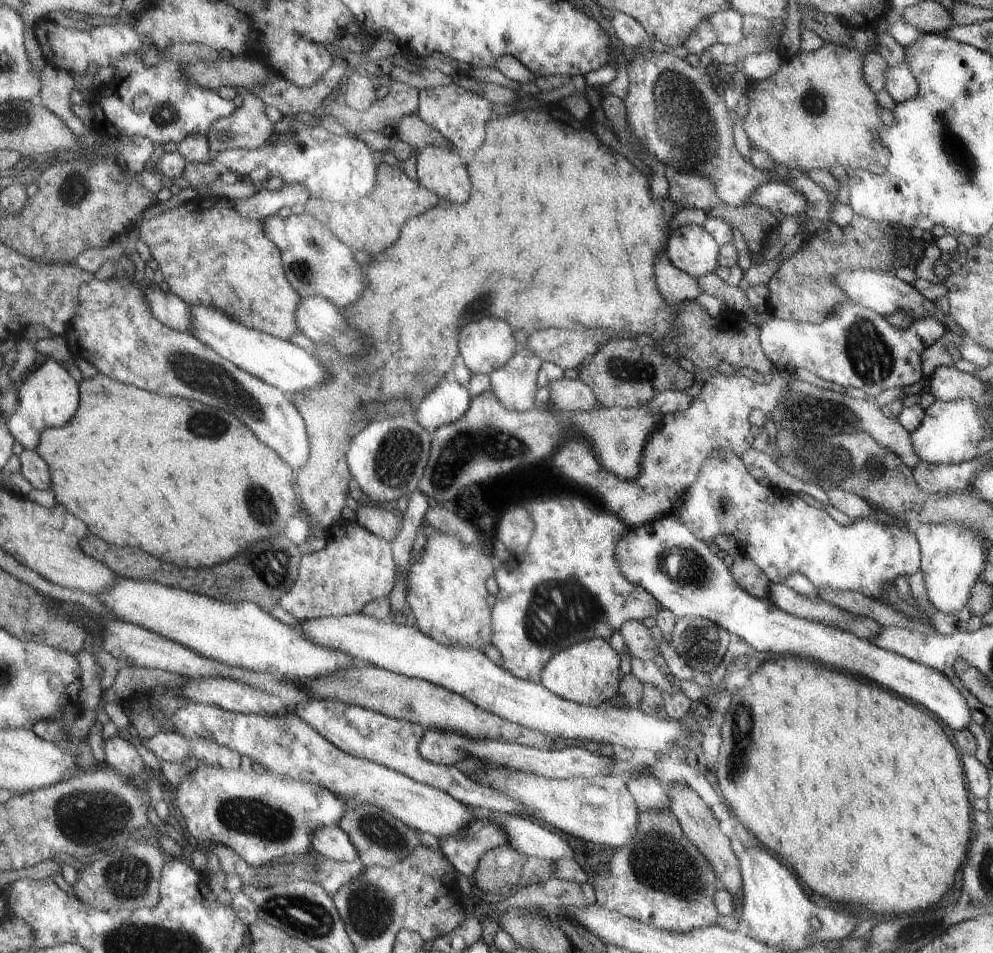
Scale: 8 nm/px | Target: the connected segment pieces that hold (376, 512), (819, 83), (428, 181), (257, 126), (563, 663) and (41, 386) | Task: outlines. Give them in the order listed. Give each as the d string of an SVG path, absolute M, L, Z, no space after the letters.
M371 502L369 506L359 506L355 510L355 516L361 526L391 542L401 534L401 528L403 528L403 520L391 512L391 506L387 508Z
M823 44L813 52L793 54L787 62L781 62L775 74L753 82L753 86L743 94L747 110L741 118L741 128L749 140L749 148L763 152L773 164L787 170L807 172L841 166L843 170L867 170L877 176L885 172L885 166L877 160L877 152L871 150L881 120L877 116L875 92L863 80L863 58L867 54L869 52L861 54L847 46Z
M427 146L417 152L419 182L453 202L467 202L471 198L471 172L467 168L459 150L453 146Z
M247 94L245 104L235 114L213 122L213 128L207 132L213 152L257 150L269 144L275 124L265 116L265 108L267 104L259 96Z
M591 638L557 654L543 670L541 684L547 686L559 698L565 698L583 706L601 708L605 702L613 700L621 692L623 680L619 674L619 664L621 664L621 656L617 654L617 650L611 646L607 638Z
M49 358L43 366L27 376L19 388L17 400L19 406L7 416L7 426L19 444L23 444L27 450L37 450L45 430L65 426L77 416L77 410L81 408L81 382L77 382L61 362Z

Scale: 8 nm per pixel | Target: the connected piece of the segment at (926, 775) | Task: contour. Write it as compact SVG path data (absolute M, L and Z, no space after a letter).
M797 656L765 660L749 676L747 684L735 692L733 708L729 708L727 720L723 724L723 746L717 764L721 782L719 786L725 800L731 804L731 812L735 810L733 814L741 826L751 832L765 848L773 850L777 856L781 856L781 860L793 866L803 884L823 896L853 902L853 906L863 906L869 912L913 912L927 906L931 908L955 882L955 872L965 860L969 842L969 800L959 760L961 752L955 752L937 720L933 720L927 712L919 710L911 702L889 694L889 690L865 682L853 674L821 666L821 662L813 662L811 658L805 662L805 668L809 668L809 672L805 674L803 670L801 674L801 658Z

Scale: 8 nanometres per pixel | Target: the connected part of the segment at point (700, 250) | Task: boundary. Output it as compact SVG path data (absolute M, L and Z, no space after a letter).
M681 226L673 230L665 254L679 270L703 278L713 274L721 260L721 244L705 226Z

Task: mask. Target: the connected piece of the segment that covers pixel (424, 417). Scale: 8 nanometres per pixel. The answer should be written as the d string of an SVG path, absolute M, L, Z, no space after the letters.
M445 378L437 388L433 388L417 410L417 420L431 432L437 432L443 426L459 422L469 408L473 398L461 382L455 378Z

